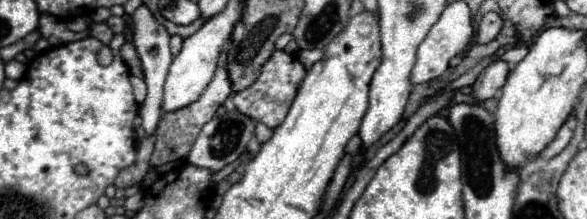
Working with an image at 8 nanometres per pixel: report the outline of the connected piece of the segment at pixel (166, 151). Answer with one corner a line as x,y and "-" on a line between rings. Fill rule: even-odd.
222,52
218,59
218,70
216,70
212,82
208,84
208,88
204,90
204,94
196,102
192,102
192,104
188,104
188,106
184,106
180,110
162,114
162,120
160,120
158,130
156,130
156,146
154,146
154,154
152,154
152,166
158,168
158,166
162,166
166,162
186,158
190,148
192,148
192,144
194,144
194,140
198,138
202,126
214,118
216,110
224,104
224,100
230,94
232,94
232,82
230,82
230,76
228,76
227,54

